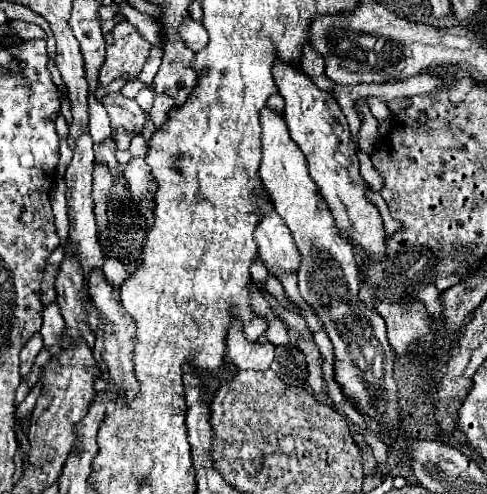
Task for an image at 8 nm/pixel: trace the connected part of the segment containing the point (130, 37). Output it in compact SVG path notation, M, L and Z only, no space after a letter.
M119 22L105 40L106 56L99 72L100 85L107 86L123 75L135 79L149 56L151 44L139 36L131 22Z

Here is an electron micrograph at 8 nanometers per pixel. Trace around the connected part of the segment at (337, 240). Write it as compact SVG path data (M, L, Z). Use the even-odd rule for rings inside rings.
M265 106L261 112L261 166L259 176L267 194L271 196L275 210L289 226L297 250L301 254L299 266L299 290L303 300L311 304L335 346L335 380L343 388L345 396L355 400L355 406L377 418L389 428L399 428L401 416L397 406L397 386L393 380L395 352L387 340L385 320L371 312L359 300L359 272L351 252L351 244L339 236L335 218L327 210L317 184L309 176L307 158L301 148L291 140L289 128L281 112Z

